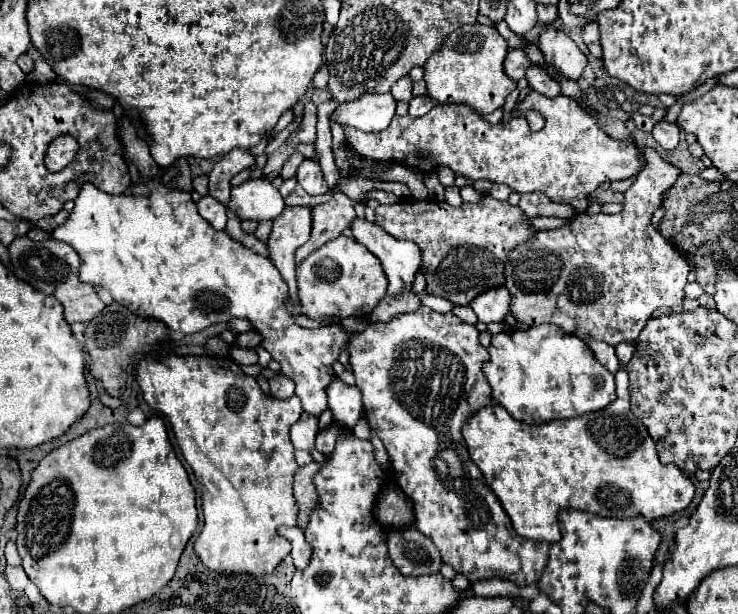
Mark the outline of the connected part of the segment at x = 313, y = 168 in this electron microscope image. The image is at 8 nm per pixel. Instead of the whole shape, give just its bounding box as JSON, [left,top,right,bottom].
[298,160,328,194]

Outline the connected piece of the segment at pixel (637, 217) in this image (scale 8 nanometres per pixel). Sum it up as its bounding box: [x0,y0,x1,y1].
[506,146,690,346]

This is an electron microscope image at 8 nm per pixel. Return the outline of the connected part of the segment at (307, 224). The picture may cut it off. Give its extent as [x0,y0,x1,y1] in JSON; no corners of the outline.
[268,206,312,305]

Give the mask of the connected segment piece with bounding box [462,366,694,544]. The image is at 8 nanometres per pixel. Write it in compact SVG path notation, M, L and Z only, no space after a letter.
M620 366L614 376L618 398L610 406L596 412L528 426L524 422L514 420L504 406L490 404L474 412L464 424L462 436L470 458L484 474L486 484L498 496L502 508L512 520L514 530L520 536L530 540L544 540L550 544L558 542L560 508L576 508L614 518L632 518L636 514L642 514L648 522L652 522L656 518L684 510L694 498L694 484L674 464L662 464L658 460L656 446L648 430L632 414L626 366Z

